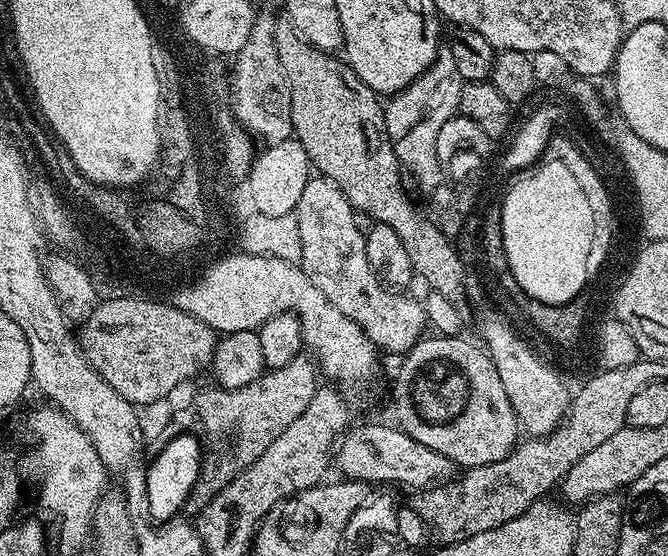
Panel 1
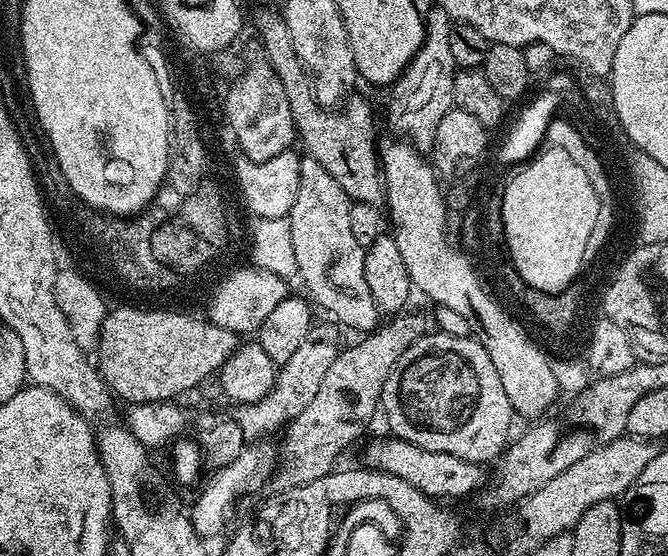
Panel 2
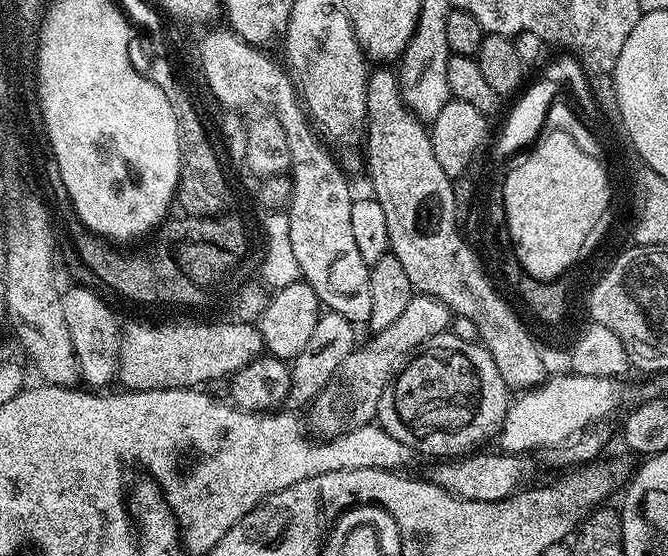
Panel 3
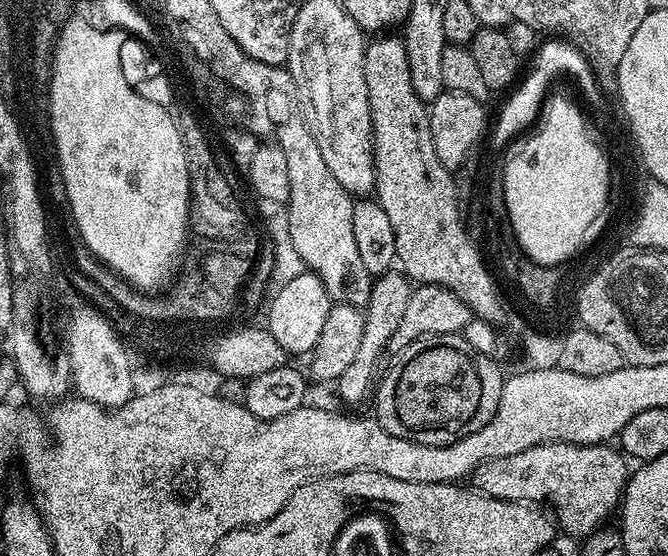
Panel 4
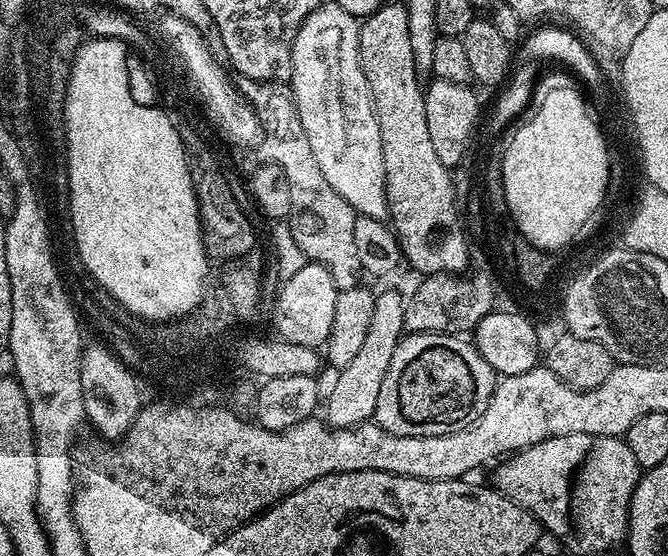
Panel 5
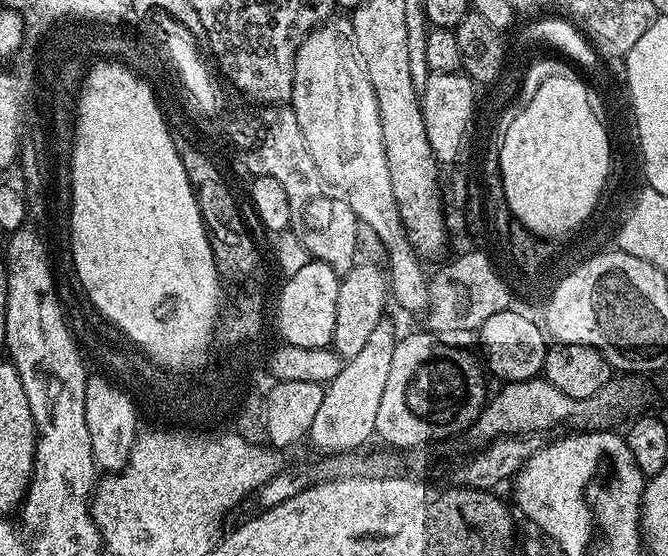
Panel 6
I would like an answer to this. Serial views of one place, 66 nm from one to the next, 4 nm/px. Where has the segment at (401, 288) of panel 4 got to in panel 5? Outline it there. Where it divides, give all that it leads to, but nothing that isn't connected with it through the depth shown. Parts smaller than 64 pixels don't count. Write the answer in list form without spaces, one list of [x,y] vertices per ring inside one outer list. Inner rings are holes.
[[[377,291],[375,298],[374,318],[370,318],[370,330],[362,342],[362,347],[345,368],[339,369],[337,376],[340,377],[333,382],[332,389],[326,392],[323,415],[333,428],[357,428],[358,425],[369,423],[375,417],[378,394],[382,390],[382,378],[386,378],[386,370],[390,370],[390,358],[394,358],[394,350],[405,335],[405,297],[400,297],[396,292]]]

